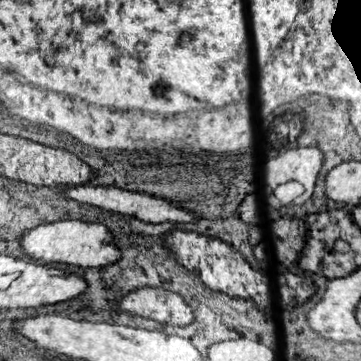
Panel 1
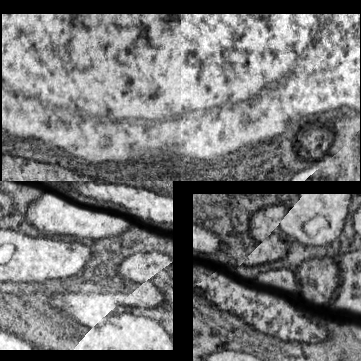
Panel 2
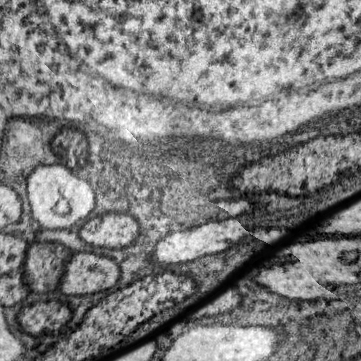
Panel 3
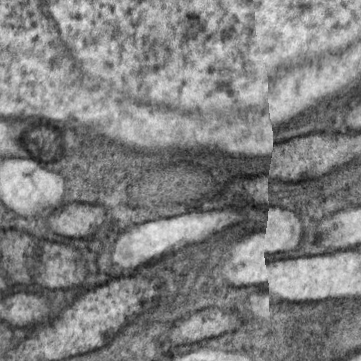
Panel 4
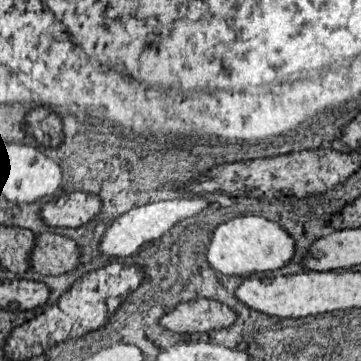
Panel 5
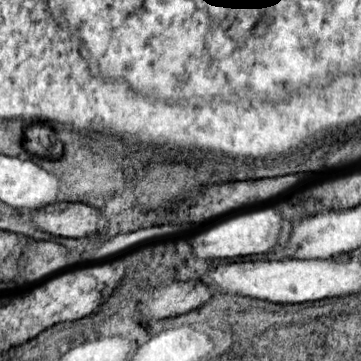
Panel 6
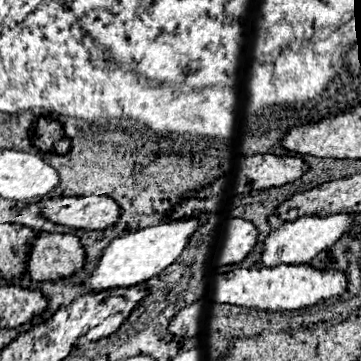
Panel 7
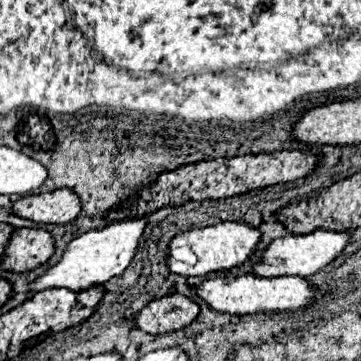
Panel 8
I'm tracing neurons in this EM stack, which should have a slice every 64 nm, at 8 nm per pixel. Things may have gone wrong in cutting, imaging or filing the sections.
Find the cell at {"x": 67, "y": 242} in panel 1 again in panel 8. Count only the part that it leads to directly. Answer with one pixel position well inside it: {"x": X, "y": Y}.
{"x": 194, "y": 251}

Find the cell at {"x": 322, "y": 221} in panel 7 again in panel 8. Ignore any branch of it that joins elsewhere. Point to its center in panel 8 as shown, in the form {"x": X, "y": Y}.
{"x": 294, "y": 256}

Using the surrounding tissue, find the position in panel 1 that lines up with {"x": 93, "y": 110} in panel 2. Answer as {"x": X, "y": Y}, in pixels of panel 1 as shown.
{"x": 101, "y": 98}

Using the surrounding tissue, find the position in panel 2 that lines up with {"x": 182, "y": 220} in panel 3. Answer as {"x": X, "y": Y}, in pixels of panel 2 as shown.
{"x": 213, "y": 217}

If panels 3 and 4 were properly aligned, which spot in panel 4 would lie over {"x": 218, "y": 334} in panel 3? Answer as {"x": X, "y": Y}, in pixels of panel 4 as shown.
{"x": 222, "y": 353}

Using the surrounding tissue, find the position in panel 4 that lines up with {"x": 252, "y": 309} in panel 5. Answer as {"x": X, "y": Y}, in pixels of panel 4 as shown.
{"x": 245, "y": 318}

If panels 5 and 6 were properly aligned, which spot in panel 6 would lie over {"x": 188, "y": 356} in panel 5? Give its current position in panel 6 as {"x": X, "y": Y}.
{"x": 174, "y": 338}

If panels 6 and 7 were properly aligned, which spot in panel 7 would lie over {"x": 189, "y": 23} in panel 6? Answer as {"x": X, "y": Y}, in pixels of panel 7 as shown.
{"x": 206, "y": 18}

